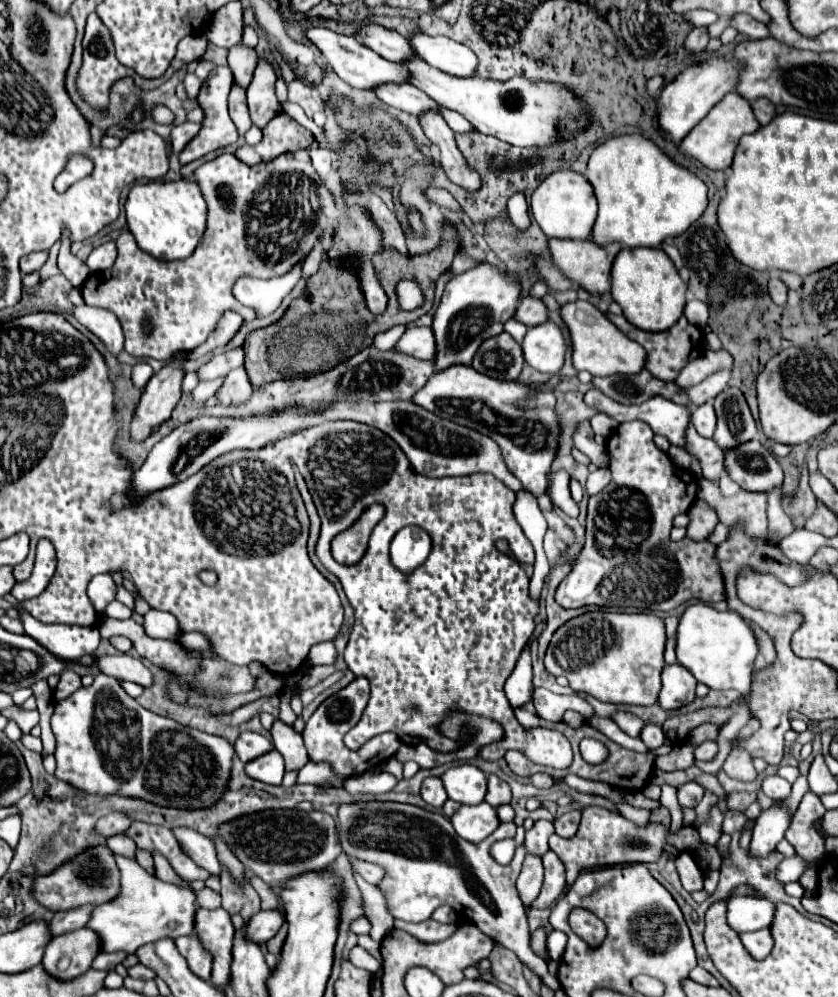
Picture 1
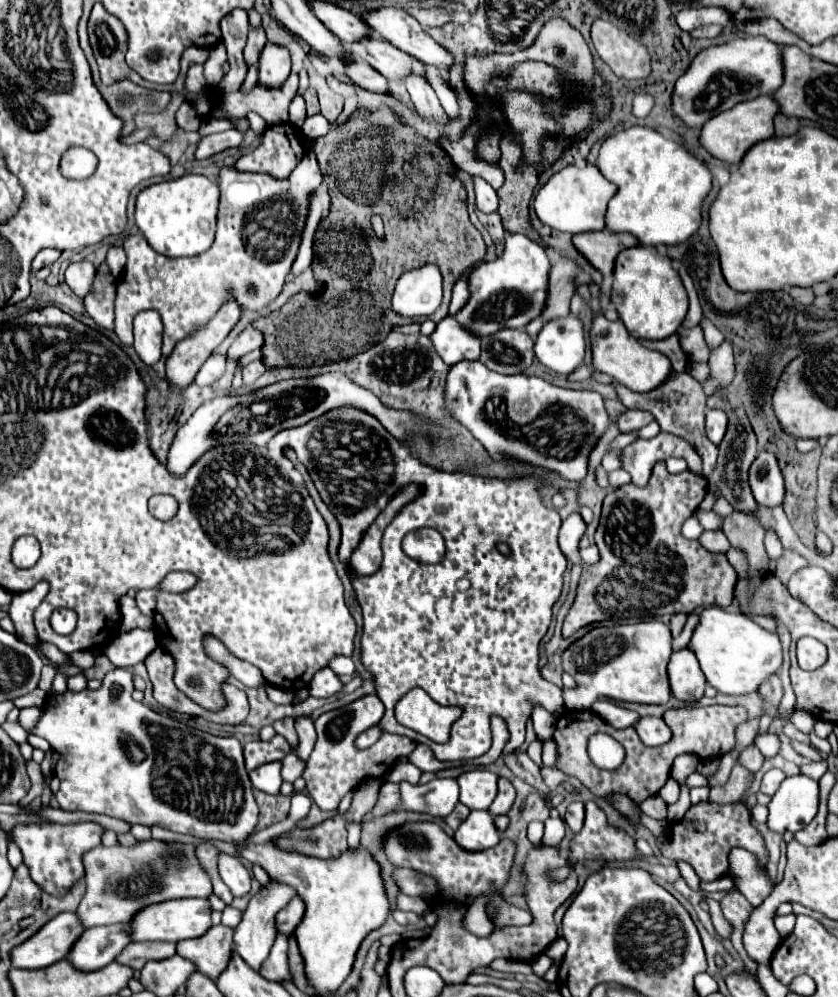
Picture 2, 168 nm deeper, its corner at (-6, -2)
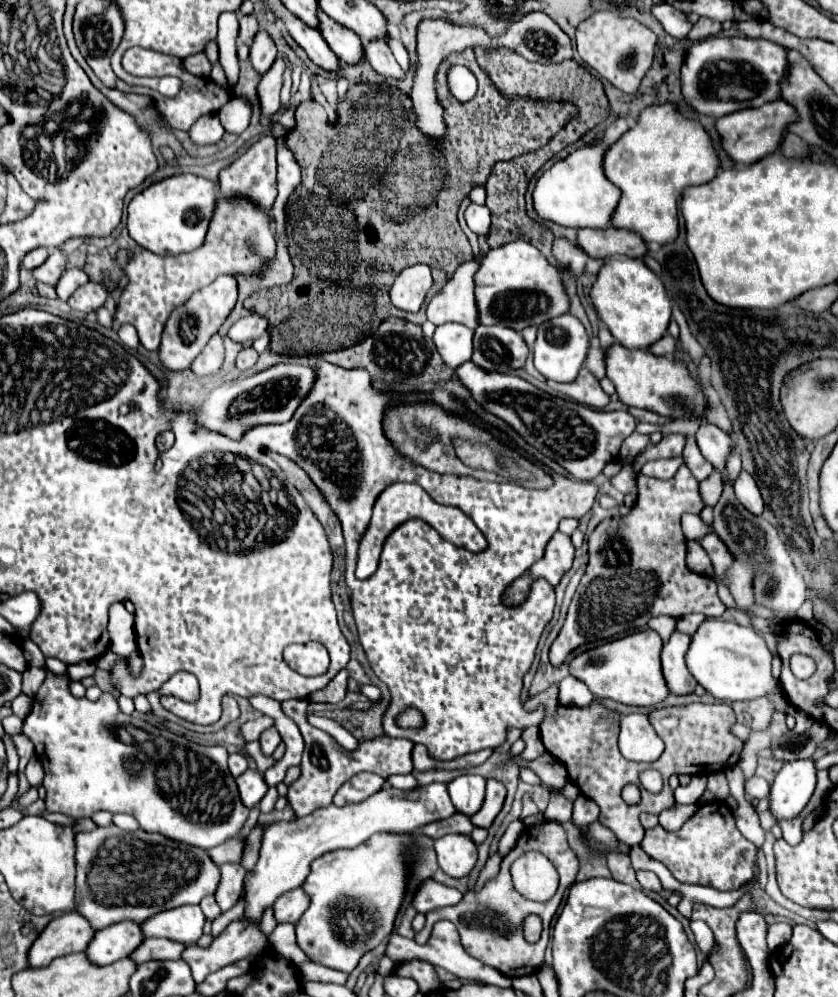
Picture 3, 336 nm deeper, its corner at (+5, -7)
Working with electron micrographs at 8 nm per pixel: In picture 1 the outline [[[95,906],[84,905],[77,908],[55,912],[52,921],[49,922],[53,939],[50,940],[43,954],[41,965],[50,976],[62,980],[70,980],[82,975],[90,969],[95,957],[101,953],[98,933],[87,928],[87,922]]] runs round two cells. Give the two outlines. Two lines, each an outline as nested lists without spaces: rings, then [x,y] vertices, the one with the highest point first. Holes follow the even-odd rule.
[[[84,905],[77,908],[55,912],[52,921],[49,922],[50,932],[53,936],[62,935],[68,931],[87,927],[95,906]]]
[[[81,927],[53,936],[43,954],[41,965],[50,976],[70,980],[86,973],[100,953],[98,933]]]

